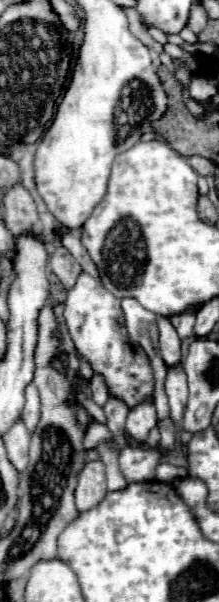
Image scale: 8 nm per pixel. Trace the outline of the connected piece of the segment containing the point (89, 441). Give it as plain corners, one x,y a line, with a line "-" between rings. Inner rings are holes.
93,422
91,426
89,426
89,430
87,430
87,436
85,436
85,450
93,450
99,442
103,442
103,440
109,440
111,438
111,432
109,432
109,428
107,426
103,426
103,424
99,424
99,422

